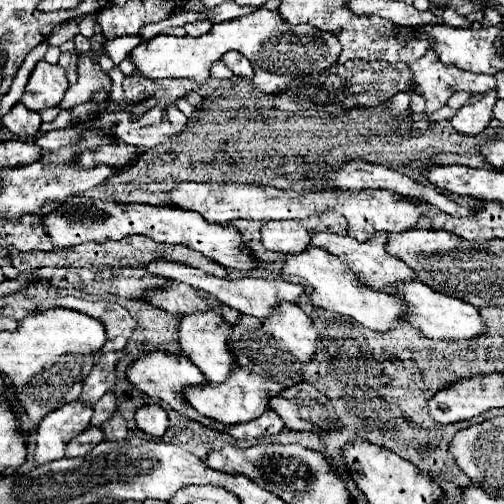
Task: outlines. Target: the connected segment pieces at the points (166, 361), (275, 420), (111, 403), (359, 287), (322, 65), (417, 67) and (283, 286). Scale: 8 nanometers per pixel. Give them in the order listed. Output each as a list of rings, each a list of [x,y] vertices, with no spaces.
[[[153,350],[143,354],[141,358],[137,358],[135,362],[131,362],[125,370],[127,380],[141,392],[145,392],[149,398],[157,398],[167,402],[173,410],[183,410],[183,406],[187,404],[181,396],[181,390],[187,384],[203,384],[207,382],[205,376],[199,372],[199,368],[187,358],[187,356],[179,356],[179,354],[171,354],[167,350]]]
[[[267,410],[263,412],[263,416],[245,422],[245,424],[233,424],[233,426],[225,426],[227,432],[239,440],[257,440],[261,436],[271,436],[277,434],[283,428],[283,420],[273,412]]]
[[[107,392],[93,408],[93,416],[91,416],[91,426],[101,426],[103,422],[107,422],[107,418],[111,418],[111,412],[117,410],[117,396],[113,392]]]
[[[309,246],[307,250],[299,254],[287,254],[281,262],[281,274],[283,276],[297,276],[303,278],[309,284],[309,300],[317,308],[325,308],[343,316],[351,316],[359,324],[377,330],[377,332],[387,332],[393,328],[393,324],[401,318],[403,304],[397,296],[387,294],[387,292],[377,292],[365,284],[359,282],[355,272],[349,270],[349,266],[333,256],[327,250],[313,248]]]
[[[261,8],[253,14],[215,24],[207,34],[199,38],[155,36],[135,46],[129,58],[135,64],[135,72],[139,72],[143,78],[189,78],[205,82],[209,78],[209,66],[221,60],[223,54],[229,50],[245,54],[245,58],[251,60],[255,72],[261,72],[261,82],[255,82],[261,92],[277,94],[281,88],[287,88],[291,80],[319,74],[321,70],[337,64],[341,44],[331,32],[323,32],[311,24],[289,24],[285,18],[281,18],[277,10],[271,12]]]
[[[427,52],[413,64],[409,64],[417,84],[419,92],[427,100],[427,112],[435,112],[443,108],[451,96],[451,92],[487,92],[495,88],[495,80],[491,74],[475,74],[475,72],[463,72],[455,66],[447,66],[435,56],[435,52]]]
[[[155,260],[155,262],[149,262],[145,264],[147,272],[151,272],[153,276],[161,276],[161,278],[167,278],[167,280],[177,280],[177,282],[185,282],[197,290],[203,290],[203,292],[209,292],[211,296],[215,296],[221,304],[225,306],[231,306],[239,312],[245,312],[245,314],[251,314],[251,316],[257,316],[257,318],[263,318],[267,316],[267,312],[279,302],[279,300],[289,300],[289,302],[299,302],[299,296],[303,294],[303,286],[299,284],[291,284],[291,282],[285,282],[285,280],[279,280],[279,278],[219,278],[219,276],[213,276],[213,274],[205,274],[193,266],[187,266],[187,264],[181,264],[181,262],[171,262],[171,260]]]

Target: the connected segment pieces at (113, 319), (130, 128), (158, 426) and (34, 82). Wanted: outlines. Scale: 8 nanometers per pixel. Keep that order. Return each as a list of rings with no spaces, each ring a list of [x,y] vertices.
[[[65,296],[65,298],[51,300],[51,306],[65,306],[69,310],[77,310],[77,312],[83,312],[83,314],[99,320],[105,326],[109,340],[117,338],[119,334],[129,338],[135,328],[135,320],[117,302],[109,302],[109,300],[91,302],[91,300],[83,300],[83,298],[75,298],[75,296]]]
[[[153,106],[147,110],[141,118],[133,118],[127,110],[115,110],[115,112],[103,112],[93,124],[99,124],[99,128],[115,128],[115,136],[119,136],[121,142],[139,146],[139,150],[149,150],[159,142],[167,142],[179,132],[183,132],[187,124],[187,116],[177,108],[159,108]]]
[[[145,404],[143,408],[137,410],[135,422],[143,432],[147,432],[151,436],[163,436],[165,430],[167,430],[169,420],[167,420],[167,412],[161,406]]]
[[[41,60],[29,76],[23,92],[23,104],[35,112],[41,112],[49,106],[59,106],[59,100],[63,98],[67,86],[69,82],[65,78],[65,70],[57,64]]]

